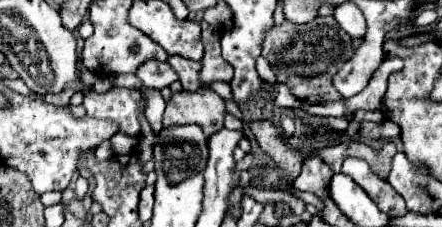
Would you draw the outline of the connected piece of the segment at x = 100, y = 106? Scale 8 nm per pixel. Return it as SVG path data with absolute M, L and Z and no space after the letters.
M113 87L109 89L107 93L97 93L95 89L87 91L85 93L85 99L83 99L83 107L87 109L87 115L89 117L95 117L95 119L111 119L121 133L129 135L129 137L141 137L141 123L139 123L139 113L145 111L145 95L141 89L119 89L119 87Z

